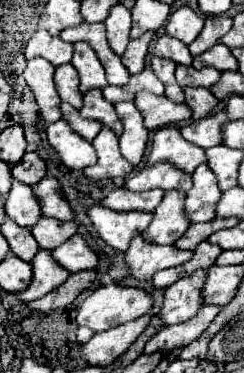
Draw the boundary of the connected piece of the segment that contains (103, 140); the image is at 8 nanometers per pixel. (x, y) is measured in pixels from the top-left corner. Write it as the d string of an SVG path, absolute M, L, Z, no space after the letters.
M103 127L99 131L99 135L93 139L93 147L97 151L99 161L93 167L85 167L83 173L89 179L113 179L113 177L125 177L127 173L131 173L131 163L121 155L119 145L117 145L117 137L113 135L113 131L109 131L107 127Z

